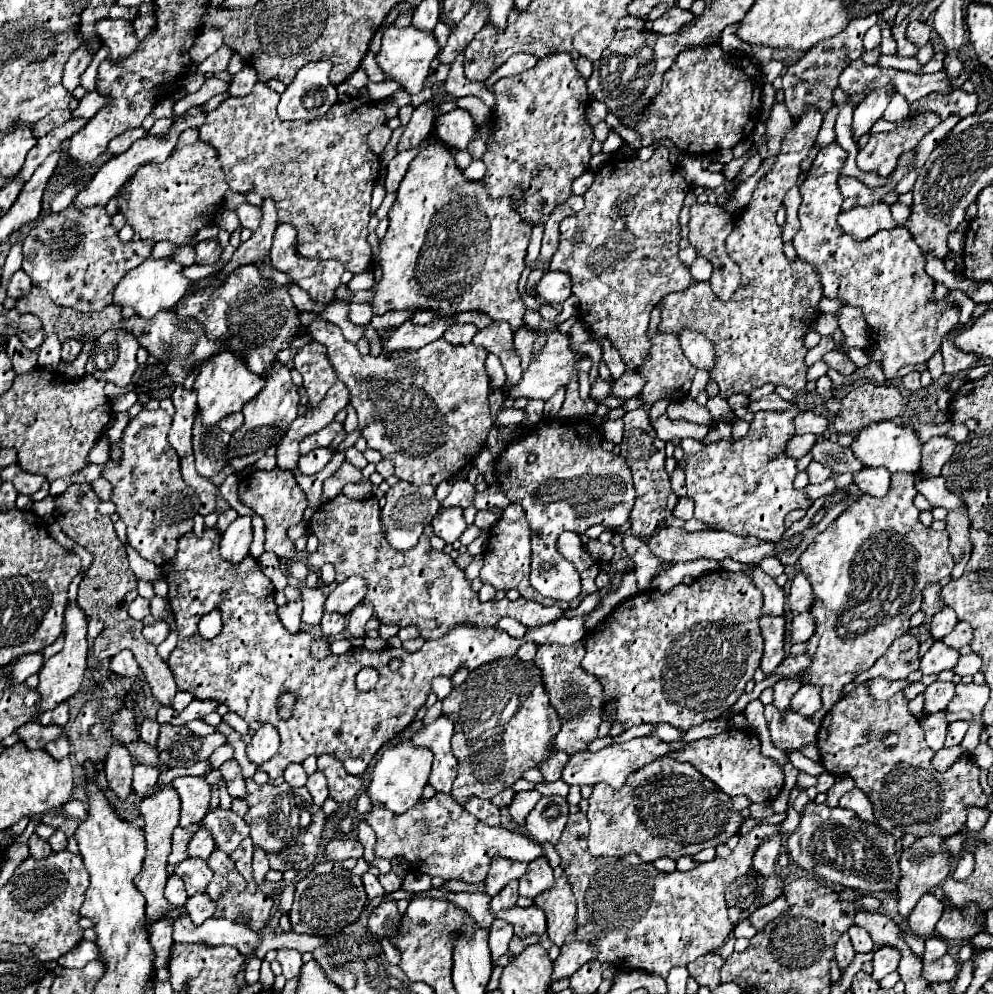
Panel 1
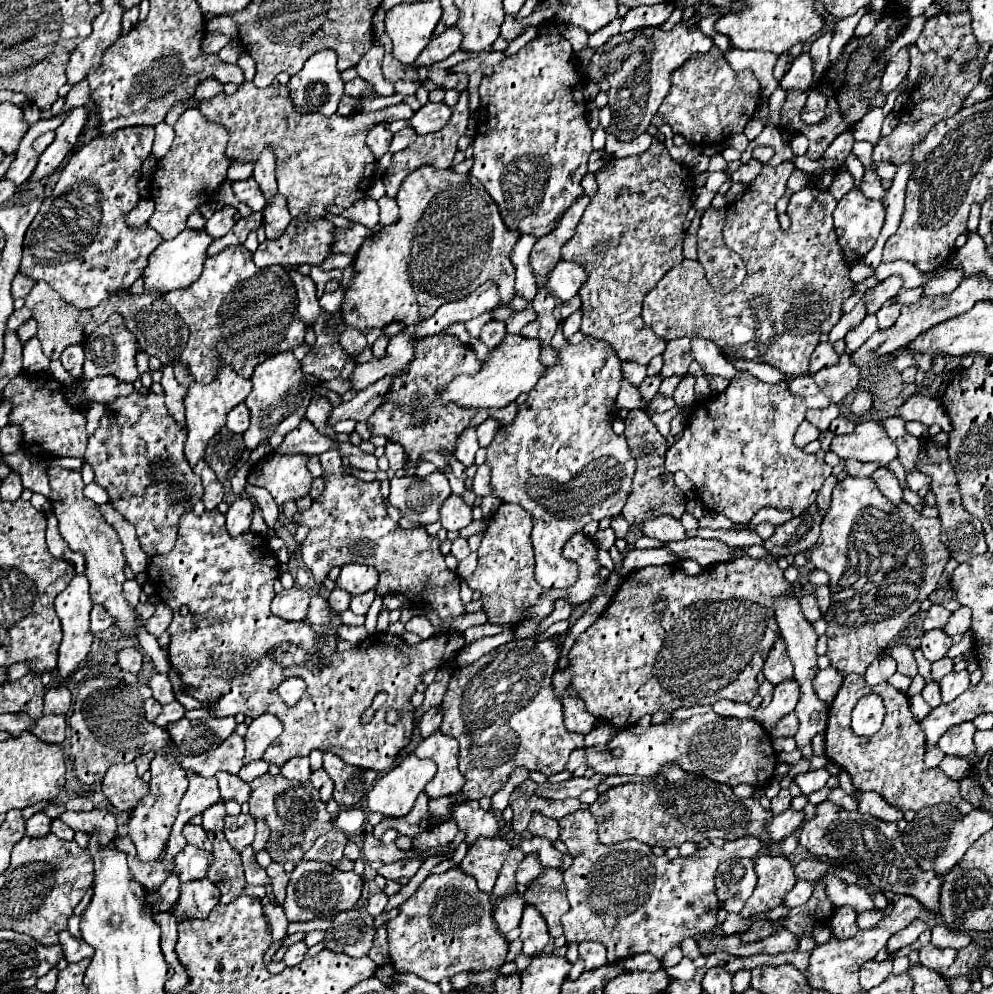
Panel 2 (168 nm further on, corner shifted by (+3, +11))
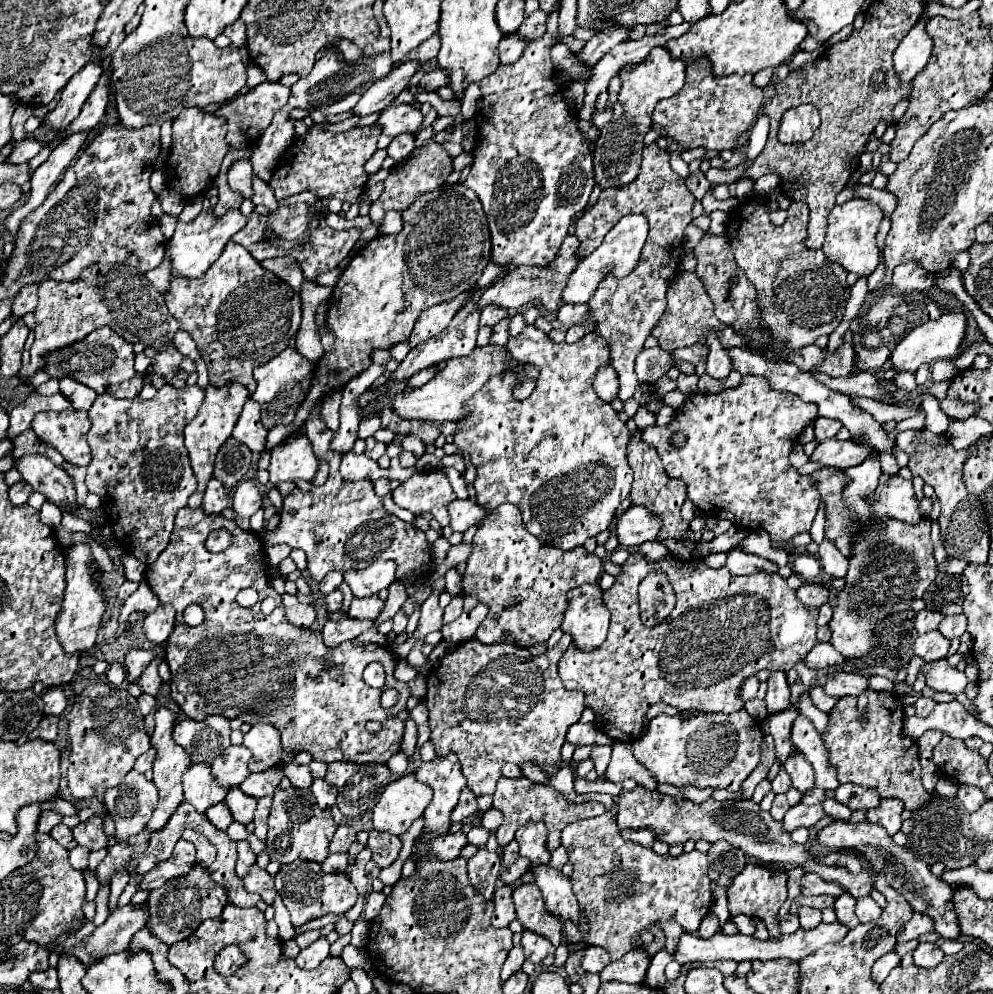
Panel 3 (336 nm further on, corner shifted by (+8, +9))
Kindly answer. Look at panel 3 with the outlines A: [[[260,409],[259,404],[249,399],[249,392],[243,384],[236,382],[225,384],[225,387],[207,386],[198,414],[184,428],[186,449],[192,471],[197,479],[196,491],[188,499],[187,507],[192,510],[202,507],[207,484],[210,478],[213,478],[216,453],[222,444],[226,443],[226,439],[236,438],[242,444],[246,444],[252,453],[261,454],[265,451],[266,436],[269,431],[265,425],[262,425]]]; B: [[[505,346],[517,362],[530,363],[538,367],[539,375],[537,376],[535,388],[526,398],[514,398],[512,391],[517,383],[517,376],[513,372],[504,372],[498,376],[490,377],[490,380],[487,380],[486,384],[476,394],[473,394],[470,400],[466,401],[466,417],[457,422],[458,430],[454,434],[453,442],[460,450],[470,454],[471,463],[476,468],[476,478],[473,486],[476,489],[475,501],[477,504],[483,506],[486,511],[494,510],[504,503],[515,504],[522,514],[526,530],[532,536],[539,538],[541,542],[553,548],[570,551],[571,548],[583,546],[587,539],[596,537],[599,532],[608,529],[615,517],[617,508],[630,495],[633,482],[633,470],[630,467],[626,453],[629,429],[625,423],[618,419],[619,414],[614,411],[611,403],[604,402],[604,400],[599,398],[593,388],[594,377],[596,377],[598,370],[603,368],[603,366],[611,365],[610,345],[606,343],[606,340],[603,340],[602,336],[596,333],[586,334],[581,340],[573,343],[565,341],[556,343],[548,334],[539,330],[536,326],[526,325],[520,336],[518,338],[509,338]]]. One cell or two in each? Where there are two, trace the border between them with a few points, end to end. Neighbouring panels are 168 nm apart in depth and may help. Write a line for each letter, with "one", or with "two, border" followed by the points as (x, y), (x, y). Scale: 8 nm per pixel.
A: two, border (248, 398), (237, 415), (237, 420), (230, 434), (231, 436)
B: one

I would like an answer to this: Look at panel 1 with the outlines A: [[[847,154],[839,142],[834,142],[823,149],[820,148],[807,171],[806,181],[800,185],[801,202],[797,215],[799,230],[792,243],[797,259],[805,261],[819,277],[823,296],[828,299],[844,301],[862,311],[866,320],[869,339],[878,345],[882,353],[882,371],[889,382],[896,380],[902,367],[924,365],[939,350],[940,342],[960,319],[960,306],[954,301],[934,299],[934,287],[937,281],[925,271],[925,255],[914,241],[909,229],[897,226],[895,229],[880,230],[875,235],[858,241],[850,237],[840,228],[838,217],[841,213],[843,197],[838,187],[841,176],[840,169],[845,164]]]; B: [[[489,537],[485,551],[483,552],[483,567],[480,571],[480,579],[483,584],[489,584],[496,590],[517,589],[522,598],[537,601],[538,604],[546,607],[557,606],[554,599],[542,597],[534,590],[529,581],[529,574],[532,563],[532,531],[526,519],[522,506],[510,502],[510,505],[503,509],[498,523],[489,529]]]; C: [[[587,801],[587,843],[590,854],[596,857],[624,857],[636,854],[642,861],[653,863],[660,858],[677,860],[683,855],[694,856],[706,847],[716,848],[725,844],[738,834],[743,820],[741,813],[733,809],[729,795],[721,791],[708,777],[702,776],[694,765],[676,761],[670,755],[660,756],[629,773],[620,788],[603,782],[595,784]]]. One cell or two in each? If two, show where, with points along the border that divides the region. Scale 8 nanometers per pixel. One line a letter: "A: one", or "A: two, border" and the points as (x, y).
A: one
B: one
C: one

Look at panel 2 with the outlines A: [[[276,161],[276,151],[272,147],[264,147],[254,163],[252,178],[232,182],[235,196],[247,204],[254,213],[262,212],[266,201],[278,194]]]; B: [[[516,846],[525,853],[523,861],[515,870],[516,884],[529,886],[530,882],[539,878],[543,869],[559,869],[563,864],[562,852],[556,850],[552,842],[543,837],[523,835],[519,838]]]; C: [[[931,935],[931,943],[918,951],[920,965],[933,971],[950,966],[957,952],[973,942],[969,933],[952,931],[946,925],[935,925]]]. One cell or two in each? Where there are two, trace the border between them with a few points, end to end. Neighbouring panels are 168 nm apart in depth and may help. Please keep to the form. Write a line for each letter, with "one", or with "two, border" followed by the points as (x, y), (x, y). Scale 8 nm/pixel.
A: two, border (252, 176), (259, 188), (266, 200)
B: two, border (525, 855), (533, 853), (544, 868)
C: two, border (931, 943), (937, 947), (951, 947), (958, 950)

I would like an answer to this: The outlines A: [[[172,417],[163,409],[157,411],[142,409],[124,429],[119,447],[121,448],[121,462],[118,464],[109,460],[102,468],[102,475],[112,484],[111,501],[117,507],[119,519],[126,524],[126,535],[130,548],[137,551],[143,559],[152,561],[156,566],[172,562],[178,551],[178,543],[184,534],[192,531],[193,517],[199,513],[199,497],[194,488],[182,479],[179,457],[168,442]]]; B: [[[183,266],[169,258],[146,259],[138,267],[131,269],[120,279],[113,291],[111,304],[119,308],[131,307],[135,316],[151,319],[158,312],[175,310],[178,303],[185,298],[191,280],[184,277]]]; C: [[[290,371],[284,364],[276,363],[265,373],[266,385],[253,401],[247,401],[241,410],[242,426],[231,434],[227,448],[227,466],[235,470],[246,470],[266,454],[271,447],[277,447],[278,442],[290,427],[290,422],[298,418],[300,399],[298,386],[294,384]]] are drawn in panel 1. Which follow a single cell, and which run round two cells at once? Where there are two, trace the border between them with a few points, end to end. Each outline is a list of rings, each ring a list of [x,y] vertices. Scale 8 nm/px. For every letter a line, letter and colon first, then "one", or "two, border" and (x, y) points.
A: one
B: one
C: one

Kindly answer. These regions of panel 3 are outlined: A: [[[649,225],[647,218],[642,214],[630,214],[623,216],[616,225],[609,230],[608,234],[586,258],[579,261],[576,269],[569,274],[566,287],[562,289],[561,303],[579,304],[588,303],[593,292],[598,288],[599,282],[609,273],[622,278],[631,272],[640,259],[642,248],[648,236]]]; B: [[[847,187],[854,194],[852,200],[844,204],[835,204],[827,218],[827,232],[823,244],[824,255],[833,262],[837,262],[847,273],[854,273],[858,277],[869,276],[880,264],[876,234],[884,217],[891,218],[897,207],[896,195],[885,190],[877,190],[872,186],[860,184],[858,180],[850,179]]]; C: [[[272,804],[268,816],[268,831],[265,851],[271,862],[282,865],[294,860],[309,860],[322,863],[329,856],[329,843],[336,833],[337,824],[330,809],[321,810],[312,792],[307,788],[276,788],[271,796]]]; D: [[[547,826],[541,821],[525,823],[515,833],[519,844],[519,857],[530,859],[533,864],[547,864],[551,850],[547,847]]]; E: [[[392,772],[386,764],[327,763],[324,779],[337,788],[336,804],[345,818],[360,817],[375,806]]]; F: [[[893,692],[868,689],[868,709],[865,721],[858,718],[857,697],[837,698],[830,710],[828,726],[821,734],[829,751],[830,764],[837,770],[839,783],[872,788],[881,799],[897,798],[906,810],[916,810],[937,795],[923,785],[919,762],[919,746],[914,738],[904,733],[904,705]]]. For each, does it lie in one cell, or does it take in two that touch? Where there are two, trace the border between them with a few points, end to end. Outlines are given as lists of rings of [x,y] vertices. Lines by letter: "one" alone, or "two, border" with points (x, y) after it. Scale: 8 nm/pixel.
A: one
B: two, border (854, 198), (869, 199), (885, 216)
C: one
D: one
E: one
F: one

